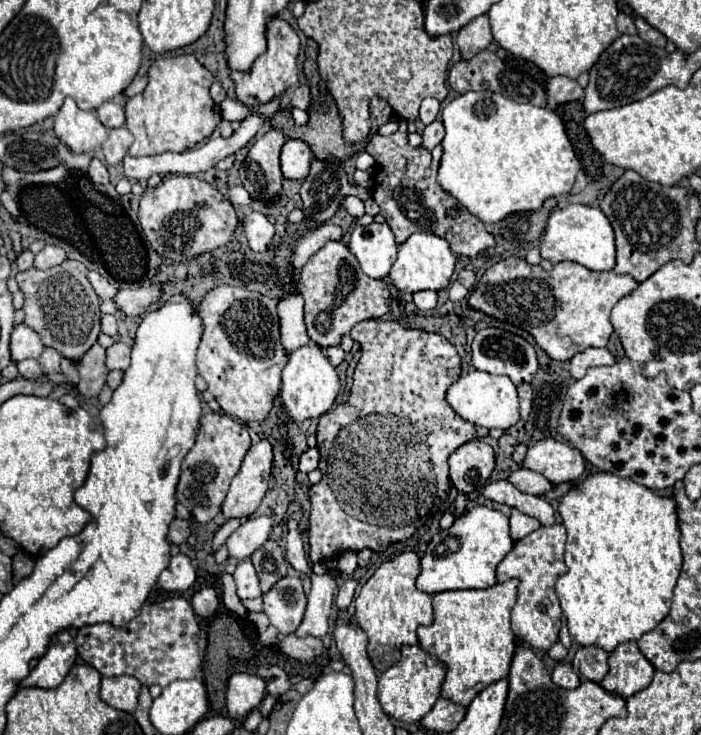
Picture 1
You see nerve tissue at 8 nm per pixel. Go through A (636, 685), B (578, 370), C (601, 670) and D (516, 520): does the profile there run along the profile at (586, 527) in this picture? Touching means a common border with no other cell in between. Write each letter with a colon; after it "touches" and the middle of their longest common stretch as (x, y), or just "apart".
A: touches (622, 643)
B: apart
C: touches (595, 645)
D: apart

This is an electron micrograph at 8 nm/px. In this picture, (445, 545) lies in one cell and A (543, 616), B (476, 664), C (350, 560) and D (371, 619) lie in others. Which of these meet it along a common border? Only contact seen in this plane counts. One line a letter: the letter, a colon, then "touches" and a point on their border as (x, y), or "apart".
A: touches (501, 561)
B: touches (464, 589)
C: apart
D: touches (417, 578)

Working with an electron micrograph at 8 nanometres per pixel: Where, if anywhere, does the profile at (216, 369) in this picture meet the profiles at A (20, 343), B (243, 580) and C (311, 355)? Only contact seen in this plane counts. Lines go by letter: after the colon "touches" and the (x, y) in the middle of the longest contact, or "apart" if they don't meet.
A: apart
B: apart
C: touches (281, 374)

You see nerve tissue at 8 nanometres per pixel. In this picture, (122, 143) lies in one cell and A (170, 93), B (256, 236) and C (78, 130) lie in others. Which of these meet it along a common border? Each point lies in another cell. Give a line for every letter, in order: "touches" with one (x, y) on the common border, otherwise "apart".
A: touches (132, 136)
B: apart
C: touches (105, 140)

